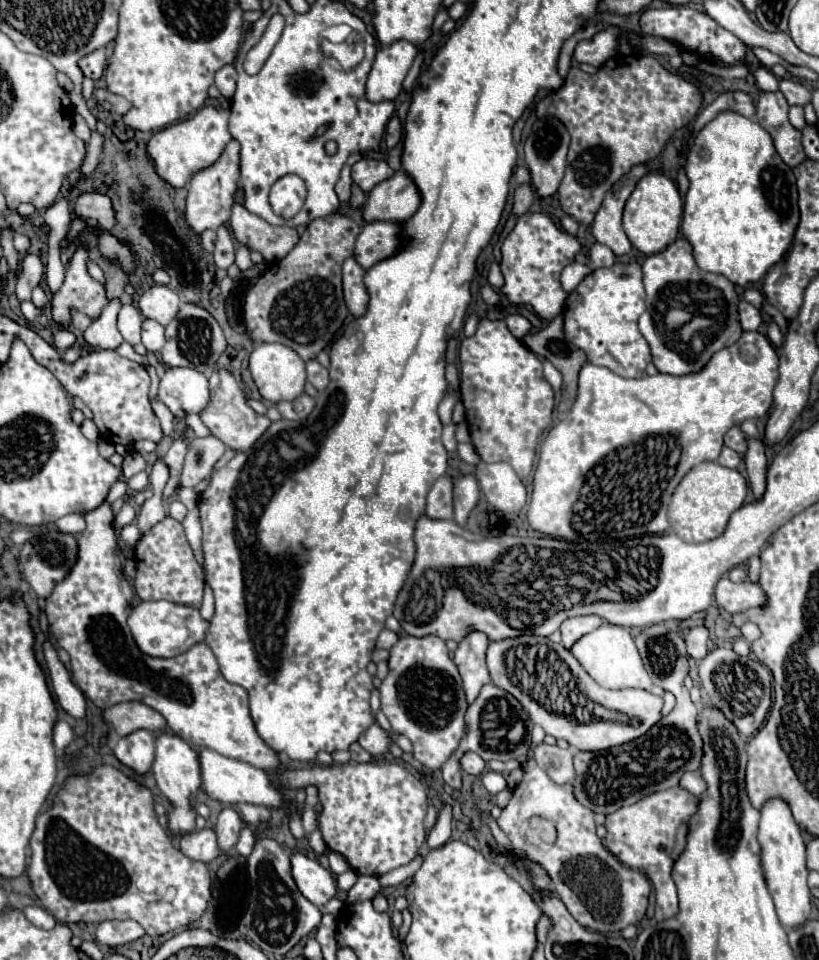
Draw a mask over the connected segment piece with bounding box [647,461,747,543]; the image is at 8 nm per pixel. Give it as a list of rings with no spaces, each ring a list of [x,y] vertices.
[[[715,461],[695,465],[677,485],[669,503],[669,529],[665,533],[647,535],[679,535],[683,541],[699,543],[719,537],[733,511],[737,511],[747,495],[747,481],[737,469],[727,469]]]

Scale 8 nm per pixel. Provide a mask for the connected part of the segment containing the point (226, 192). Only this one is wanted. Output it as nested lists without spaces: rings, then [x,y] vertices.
[[[231,141],[217,163],[213,163],[207,169],[197,171],[191,177],[189,193],[187,193],[187,205],[185,205],[185,221],[191,231],[197,235],[205,229],[217,229],[227,223],[229,211],[233,205],[233,193],[239,189],[239,145],[237,141]]]

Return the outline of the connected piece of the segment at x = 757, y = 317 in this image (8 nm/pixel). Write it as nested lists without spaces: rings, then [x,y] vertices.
[[[747,301],[739,303],[739,319],[741,319],[741,327],[745,331],[757,331],[763,325],[763,317],[761,311],[757,307],[753,307]]]

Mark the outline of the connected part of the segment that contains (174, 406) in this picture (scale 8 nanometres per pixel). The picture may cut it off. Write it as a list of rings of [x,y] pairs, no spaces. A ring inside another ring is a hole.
[[[169,367],[159,383],[159,399],[173,415],[201,413],[209,403],[209,381],[189,367]]]

